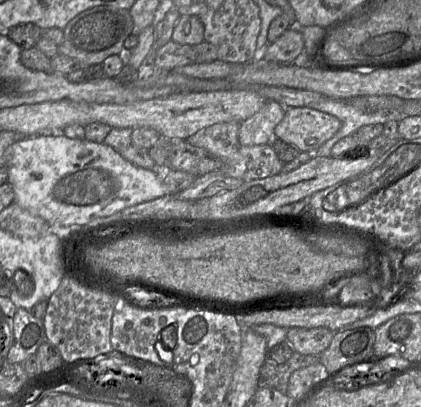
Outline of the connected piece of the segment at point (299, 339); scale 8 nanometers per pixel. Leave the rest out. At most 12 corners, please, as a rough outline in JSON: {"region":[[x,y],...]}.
{"region":[[325,327],[286,328],[295,352],[319,356],[334,332]]}

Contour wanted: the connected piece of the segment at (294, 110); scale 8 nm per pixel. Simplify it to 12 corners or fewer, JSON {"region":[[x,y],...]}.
{"region":[[286,107],[277,139],[315,153],[340,127],[331,114]]}

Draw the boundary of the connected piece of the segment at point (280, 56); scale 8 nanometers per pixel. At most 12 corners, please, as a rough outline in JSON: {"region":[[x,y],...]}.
{"region":[[289,27],[268,43],[264,59],[293,63],[305,50],[304,37]]}

